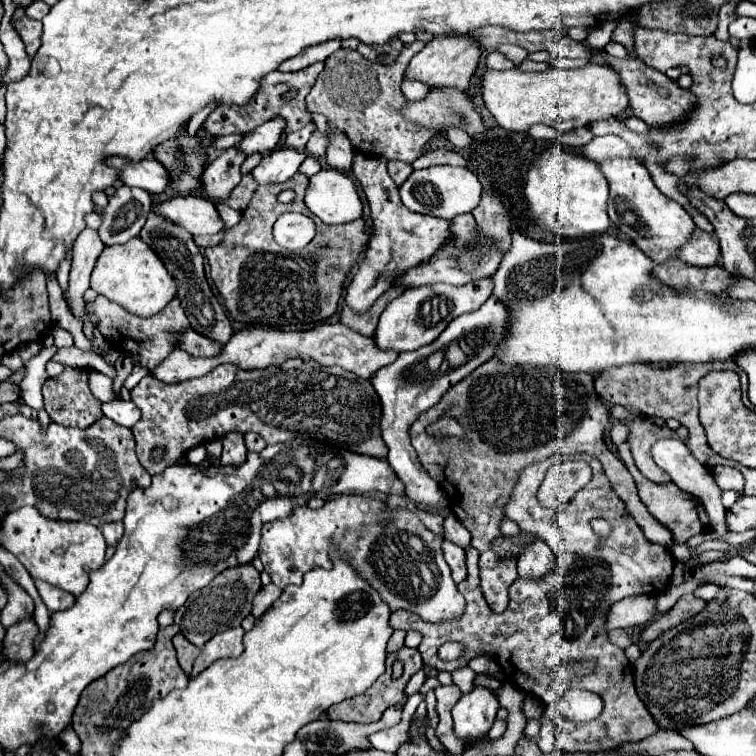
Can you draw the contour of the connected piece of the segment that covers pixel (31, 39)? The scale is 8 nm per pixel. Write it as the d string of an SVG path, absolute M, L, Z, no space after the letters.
M23 16L21 20L17 20L13 24L13 28L19 32L19 36L23 38L25 46L27 46L27 54L29 56L35 56L35 52L39 50L41 46L41 22L39 20L31 20L29 16Z

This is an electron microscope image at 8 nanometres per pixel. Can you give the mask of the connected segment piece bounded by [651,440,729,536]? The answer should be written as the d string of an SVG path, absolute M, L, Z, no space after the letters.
M659 440L659 442L653 444L653 450L651 450L651 452L653 452L655 464L657 464L659 468L663 468L663 470L671 476L671 480L673 480L683 492L687 492L687 494L695 496L697 500L701 500L701 504L705 506L705 510L707 510L707 514L709 514L709 518L711 518L711 530L713 530L717 536L727 534L729 530L727 530L727 524L725 524L725 508L723 508L723 504L721 504L721 488L715 484L711 472L709 472L703 464L699 464L699 462L691 456L691 452L685 448L685 444L679 442L679 440Z

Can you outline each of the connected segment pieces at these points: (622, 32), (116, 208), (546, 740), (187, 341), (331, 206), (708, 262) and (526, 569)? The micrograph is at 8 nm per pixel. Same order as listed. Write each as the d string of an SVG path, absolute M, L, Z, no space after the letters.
M623 20L617 30L611 34L611 40L625 46L629 52L633 50L633 24L629 20Z
M119 186L113 196L109 196L109 204L101 210L101 226L99 236L105 246L125 244L127 240L139 236L149 210L153 208L153 198L149 192L141 188Z
M543 714L539 718L541 722L541 732L539 732L539 748L543 748L543 752L553 752L555 750L555 744L553 744L553 722Z
M185 328L185 332L181 332L181 344L177 344L181 350L189 352L191 356L199 356L199 358L209 358L209 356L217 356L221 352L221 344L211 342L205 336L199 336L197 332L193 332L191 328Z
M323 168L309 178L305 204L323 224L347 224L363 214L355 180L335 168Z
M697 228L693 232L693 238L681 248L679 256L683 262L693 266L715 266L719 262L719 242Z
M535 538L533 544L523 548L521 558L517 560L517 574L519 574L519 578L539 580L541 576L545 576L553 570L553 564L555 564L553 552L547 548L545 542Z

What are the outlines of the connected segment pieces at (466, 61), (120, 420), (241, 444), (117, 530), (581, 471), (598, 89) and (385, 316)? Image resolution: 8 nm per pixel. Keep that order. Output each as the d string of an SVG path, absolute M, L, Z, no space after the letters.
M471 34L469 36L435 36L433 40L429 40L425 44L425 48L419 54L415 54L411 58L405 76L419 80L433 88L453 86L459 90L467 90L469 80L477 70L479 58L481 58L481 46L475 36L471 36Z
M125 400L103 402L101 410L107 418L111 418L113 422L117 422L119 426L125 426L125 428L133 428L141 418L141 410L133 402L125 402Z
M229 432L221 438L223 452L221 452L221 464L241 464L247 458L247 446L241 432Z
M117 522L117 524L101 524L99 530L103 532L107 544L109 546L115 546L121 540L121 536L123 536L123 522Z
M573 460L573 462L561 462L561 464L555 464L539 492L537 492L537 498L541 504L545 504L547 508L553 508L553 510L565 510L569 500L573 500L573 496L591 480L591 468L587 462L583 460Z
M587 62L577 70L549 68L545 72L523 72L517 68L495 72L487 70L483 76L483 102L495 116L501 128L527 132L533 124L547 124L559 132L589 126L605 118L621 118L629 108L629 98L619 74L605 64Z
M481 278L469 282L465 286L449 286L449 284L425 284L423 288L407 288L401 296L387 304L385 312L379 318L375 342L381 350L393 348L397 352L417 350L425 344L431 344L451 320L457 316L477 310L493 292L493 280Z

